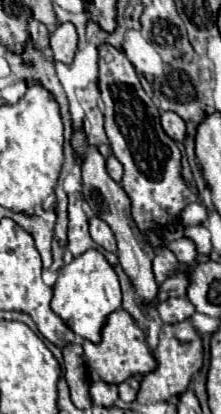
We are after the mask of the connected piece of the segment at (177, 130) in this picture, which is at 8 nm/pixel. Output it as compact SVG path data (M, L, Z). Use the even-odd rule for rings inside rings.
M163 112L161 116L161 126L163 130L177 142L181 142L185 138L185 122L181 120L181 116L177 116L175 112Z

